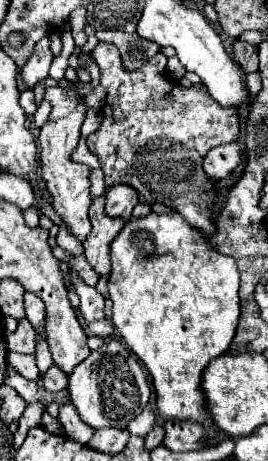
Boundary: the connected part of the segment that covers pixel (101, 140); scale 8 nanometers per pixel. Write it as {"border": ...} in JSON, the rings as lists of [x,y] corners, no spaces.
{"border":[[[99,43],[93,57],[101,69],[101,85],[107,89],[107,99],[101,109],[101,127],[87,137],[87,145],[89,151],[99,157],[105,185],[131,185],[141,203],[163,203],[211,237],[215,233],[211,205],[217,195],[213,181],[201,171],[201,161],[209,149],[237,141],[237,111],[219,107],[209,93],[205,93],[203,85],[173,85],[163,53],[157,53],[143,69],[133,73],[123,69],[113,43]]]}

